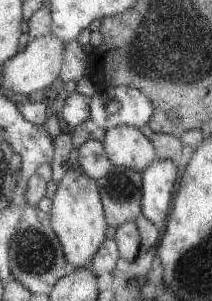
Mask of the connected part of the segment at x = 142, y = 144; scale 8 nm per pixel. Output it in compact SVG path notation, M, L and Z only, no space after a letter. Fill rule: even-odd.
M112 127L106 130L102 145L112 166L144 171L150 161L157 159L151 139L146 137L140 128Z

